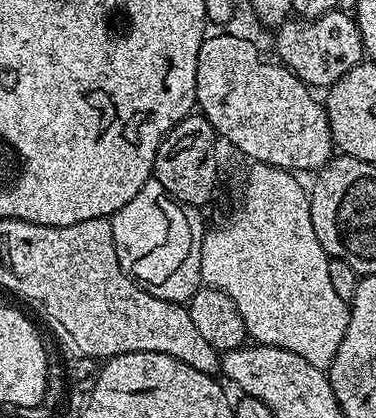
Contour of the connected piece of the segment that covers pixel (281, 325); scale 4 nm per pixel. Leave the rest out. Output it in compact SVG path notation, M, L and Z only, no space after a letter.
M258 163L250 168L243 185L243 202L224 225L202 234L202 284L220 289L237 303L237 311L241 311L241 319L245 319L247 336L252 342L293 351L293 355L301 355L305 363L326 370L337 355L337 347L341 347L341 339L345 339L351 311L348 302L333 291L329 258L321 243L317 243L317 231L313 231L308 190L295 178L298 176L294 172Z

